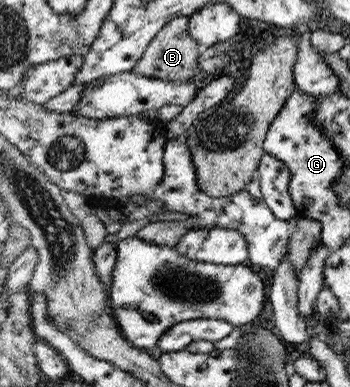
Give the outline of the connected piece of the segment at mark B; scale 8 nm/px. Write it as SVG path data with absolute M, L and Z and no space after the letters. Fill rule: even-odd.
M182 16L173 19L152 41L145 55L138 61L133 70L137 75L148 78L161 78L162 80L201 80L205 82L209 78L209 72L205 71L199 63L201 57L200 43L192 35L191 17Z

